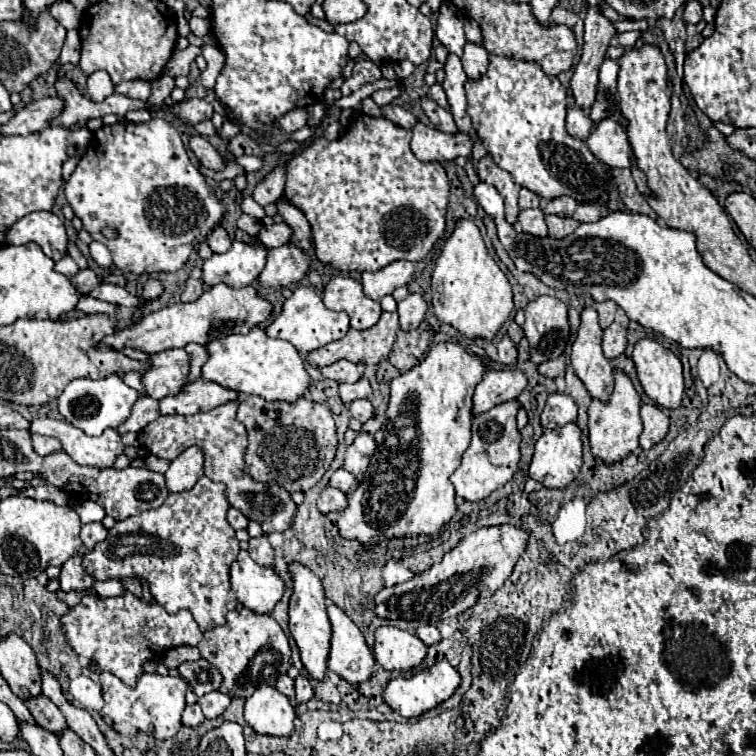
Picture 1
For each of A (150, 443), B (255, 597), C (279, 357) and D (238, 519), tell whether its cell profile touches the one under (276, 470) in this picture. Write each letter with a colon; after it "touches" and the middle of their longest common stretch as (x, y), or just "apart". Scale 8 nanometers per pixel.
A: touches (245, 455)
B: apart
C: touches (274, 400)
D: apart

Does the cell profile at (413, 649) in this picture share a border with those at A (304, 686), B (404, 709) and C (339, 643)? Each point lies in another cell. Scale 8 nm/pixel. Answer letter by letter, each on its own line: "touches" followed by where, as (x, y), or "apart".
A: apart
B: touches (404, 672)
C: touches (373, 657)

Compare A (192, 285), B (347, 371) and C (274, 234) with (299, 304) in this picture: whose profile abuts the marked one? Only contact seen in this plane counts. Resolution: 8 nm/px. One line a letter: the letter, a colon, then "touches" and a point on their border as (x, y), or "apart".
A: apart
B: apart
C: apart

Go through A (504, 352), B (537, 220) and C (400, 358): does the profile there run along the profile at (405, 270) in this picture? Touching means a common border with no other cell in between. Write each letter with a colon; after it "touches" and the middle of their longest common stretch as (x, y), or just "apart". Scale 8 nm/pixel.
A: apart
B: apart
C: apart

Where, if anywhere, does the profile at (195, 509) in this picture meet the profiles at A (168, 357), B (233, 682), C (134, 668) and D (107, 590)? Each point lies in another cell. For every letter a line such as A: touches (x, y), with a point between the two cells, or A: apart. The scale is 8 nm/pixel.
A: apart
B: touches (221, 625)
C: touches (180, 610)
D: touches (107, 579)

